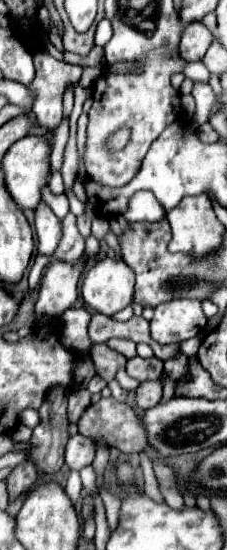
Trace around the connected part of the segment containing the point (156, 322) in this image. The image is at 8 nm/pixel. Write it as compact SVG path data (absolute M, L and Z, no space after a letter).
M173 299L155 307L149 325L151 337L161 345L169 345L199 335L207 325L207 317L201 311L201 301Z

